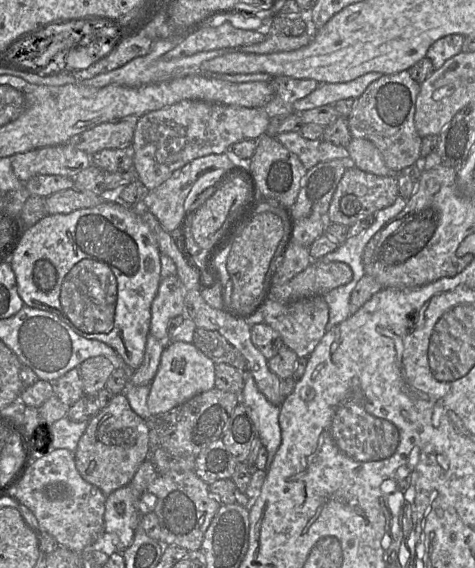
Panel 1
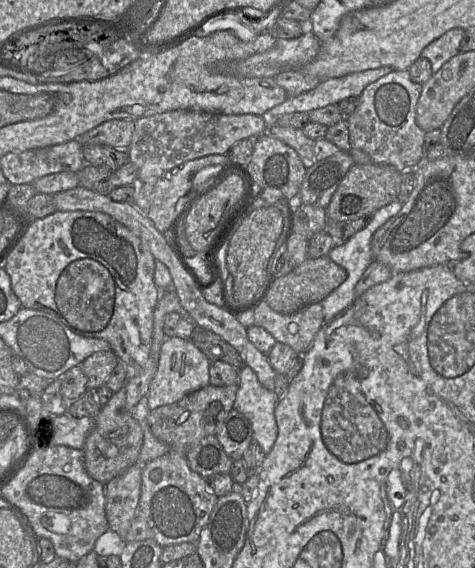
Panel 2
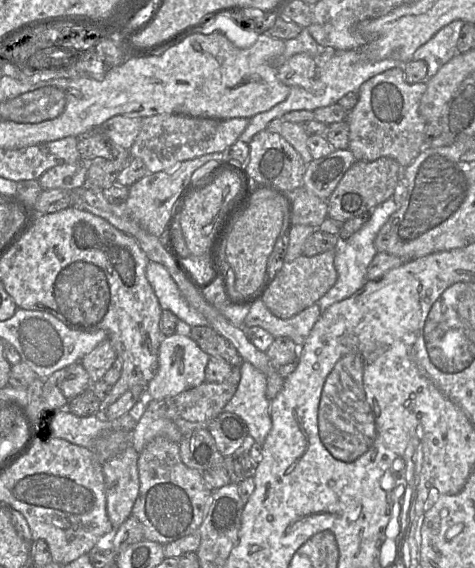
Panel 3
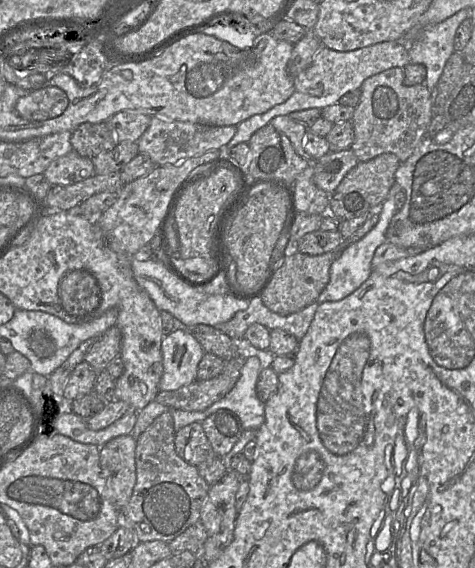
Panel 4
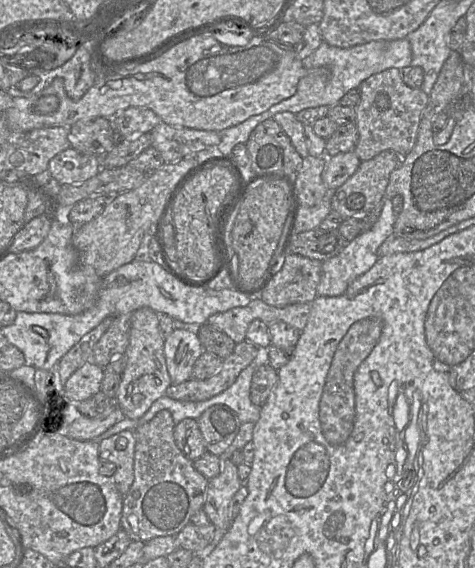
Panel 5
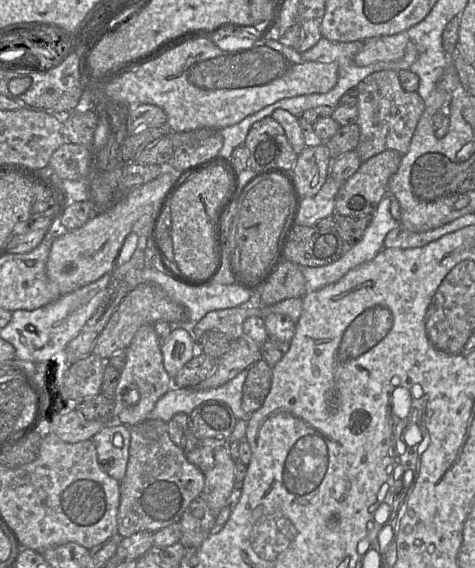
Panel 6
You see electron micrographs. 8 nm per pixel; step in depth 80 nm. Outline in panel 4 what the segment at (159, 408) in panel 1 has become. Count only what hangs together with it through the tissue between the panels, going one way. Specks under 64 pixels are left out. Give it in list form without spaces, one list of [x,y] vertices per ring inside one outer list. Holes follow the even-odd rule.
[[[174,330],[162,339],[163,374],[160,379],[159,391],[172,391],[197,380],[198,364],[205,351],[190,331]]]

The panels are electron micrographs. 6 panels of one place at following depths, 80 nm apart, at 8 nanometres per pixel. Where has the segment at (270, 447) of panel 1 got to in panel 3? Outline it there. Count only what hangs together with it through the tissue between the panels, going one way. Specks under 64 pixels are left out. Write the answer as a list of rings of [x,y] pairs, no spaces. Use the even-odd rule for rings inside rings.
[[[244,361],[240,366],[240,381],[224,411],[238,415],[247,425],[248,435],[262,444],[272,428],[266,396],[266,375],[251,363]]]

